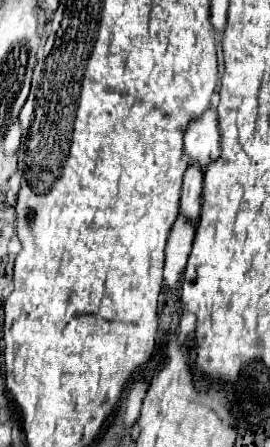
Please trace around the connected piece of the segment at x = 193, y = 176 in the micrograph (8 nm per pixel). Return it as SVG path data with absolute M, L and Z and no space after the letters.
M189 165L181 189L181 217L189 219L189 223L197 223L199 219L201 191L203 191L203 171L197 165Z

